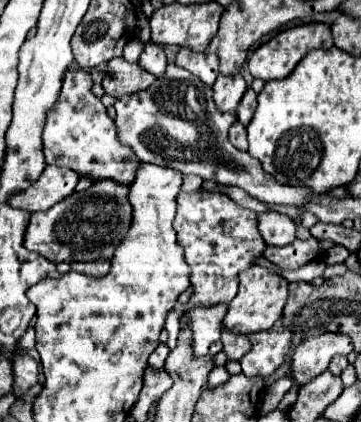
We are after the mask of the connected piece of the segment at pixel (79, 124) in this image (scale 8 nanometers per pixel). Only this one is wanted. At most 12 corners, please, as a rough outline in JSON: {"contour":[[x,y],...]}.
{"contour":[[69,68],[47,112],[43,154],[91,182],[133,184],[141,162]]}

